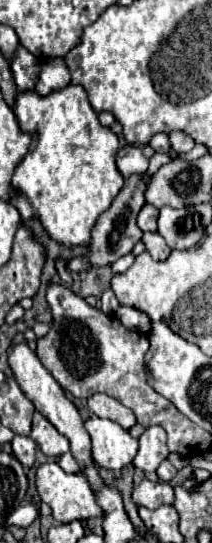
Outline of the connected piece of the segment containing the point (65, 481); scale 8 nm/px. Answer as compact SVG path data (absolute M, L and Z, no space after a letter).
M45 462L37 468L37 494L41 502L51 506L53 518L59 522L101 516L87 478L81 472L63 472L57 462Z

